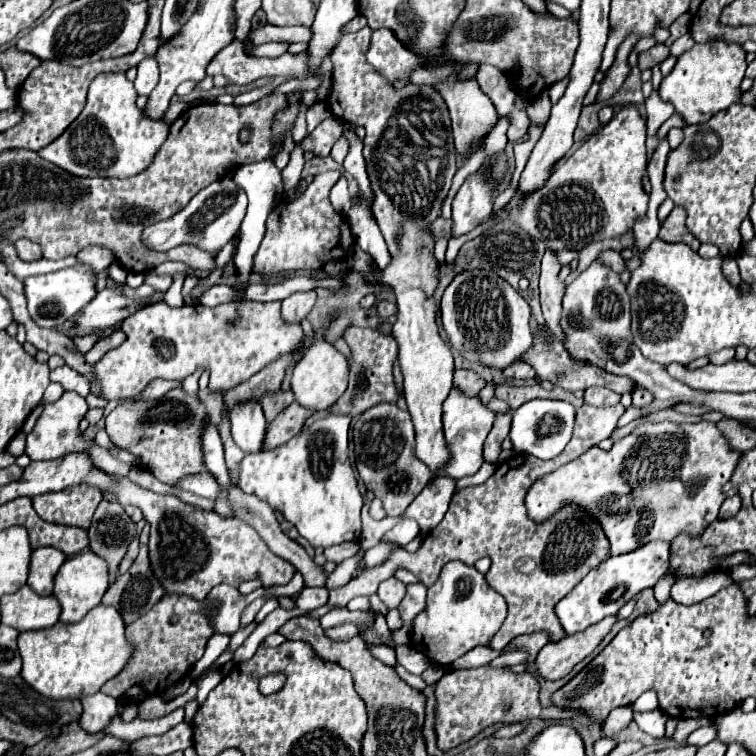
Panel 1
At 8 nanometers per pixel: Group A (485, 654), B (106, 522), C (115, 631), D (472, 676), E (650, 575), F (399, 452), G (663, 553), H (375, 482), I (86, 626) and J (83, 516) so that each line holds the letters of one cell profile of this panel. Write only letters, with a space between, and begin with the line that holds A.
A
B
C I
D
E G
F H
J

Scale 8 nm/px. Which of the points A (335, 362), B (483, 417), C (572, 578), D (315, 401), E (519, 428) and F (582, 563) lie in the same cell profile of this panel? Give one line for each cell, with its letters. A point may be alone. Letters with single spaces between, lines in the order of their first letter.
A D
B
C F
E

